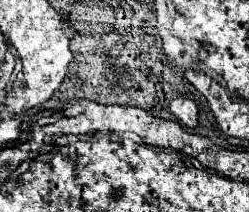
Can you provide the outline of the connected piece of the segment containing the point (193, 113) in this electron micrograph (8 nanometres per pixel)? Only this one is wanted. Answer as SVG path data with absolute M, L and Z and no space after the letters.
M178 97L170 103L170 113L186 127L194 127L196 121L198 121L198 107L192 99L184 99L184 97Z

